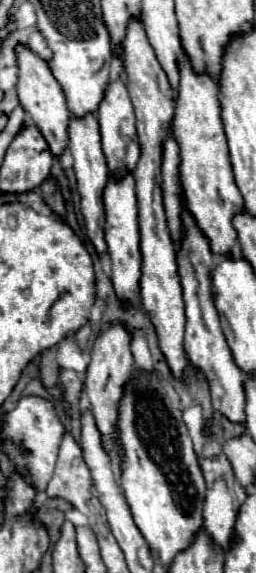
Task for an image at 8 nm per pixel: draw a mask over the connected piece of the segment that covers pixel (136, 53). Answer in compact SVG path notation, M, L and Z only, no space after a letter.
M131 18L127 22L125 40L123 40L123 70L125 70L125 84L129 88L129 96L137 114L137 136L141 146L141 156L135 166L135 182L137 182L137 206L139 206L139 234L141 234L141 280L139 280L139 296L141 306L149 312L157 336L161 352L171 366L171 372L179 378L183 368L187 366L187 356L183 350L183 294L179 288L179 274L175 264L175 244L171 240L165 208L163 208L163 190L161 190L161 160L163 160L163 140L171 134L173 122L173 106L175 96L173 88L163 72L149 40L145 34L145 26L141 18Z

